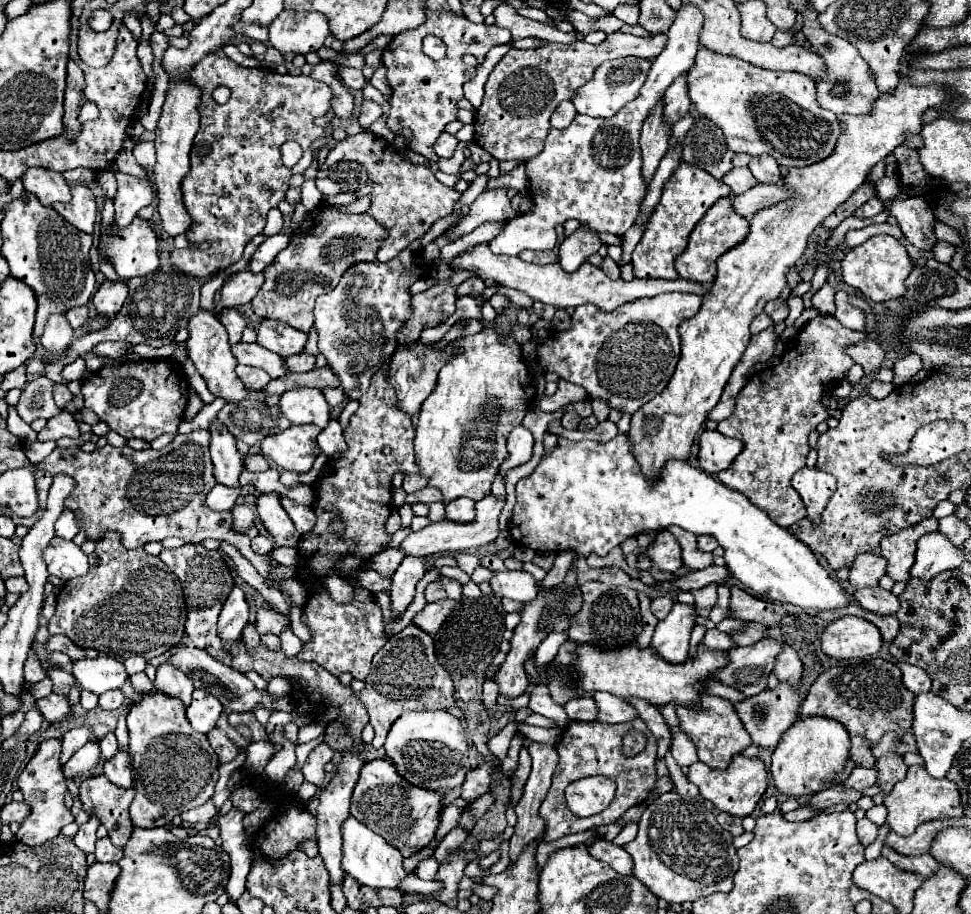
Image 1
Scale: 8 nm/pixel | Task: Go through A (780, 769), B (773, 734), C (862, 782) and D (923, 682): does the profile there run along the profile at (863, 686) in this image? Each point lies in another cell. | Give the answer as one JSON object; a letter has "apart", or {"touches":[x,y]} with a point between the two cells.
{"A":{"touches":[838,722]},"B":{"touches":[801,704]},"C":{"touches":[865,766]},"D":{"touches":[902,681]}}

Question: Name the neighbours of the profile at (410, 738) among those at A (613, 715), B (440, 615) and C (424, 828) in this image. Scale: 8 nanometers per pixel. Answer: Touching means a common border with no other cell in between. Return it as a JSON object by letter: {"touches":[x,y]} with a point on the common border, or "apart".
{"A":"apart","B":"apart","C":{"touches":[410,782]}}

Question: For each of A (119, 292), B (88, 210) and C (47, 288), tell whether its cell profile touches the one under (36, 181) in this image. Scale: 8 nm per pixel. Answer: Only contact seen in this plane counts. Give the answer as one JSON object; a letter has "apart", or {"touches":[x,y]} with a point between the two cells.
{"A":"apart","B":{"touches":[65,202]},"C":{"touches":[38,199]}}

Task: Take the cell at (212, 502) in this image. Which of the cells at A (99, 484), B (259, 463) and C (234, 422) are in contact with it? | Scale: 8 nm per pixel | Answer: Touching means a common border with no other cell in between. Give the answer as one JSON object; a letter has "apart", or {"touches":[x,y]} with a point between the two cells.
{"A":{"touches":[208,506]},"B":"apart","C":"apart"}

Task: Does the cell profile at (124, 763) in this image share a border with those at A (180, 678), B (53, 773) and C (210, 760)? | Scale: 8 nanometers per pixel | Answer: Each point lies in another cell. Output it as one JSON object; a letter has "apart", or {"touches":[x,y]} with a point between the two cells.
{"A":"apart","B":"apart","C":{"touches":[131,769]}}

